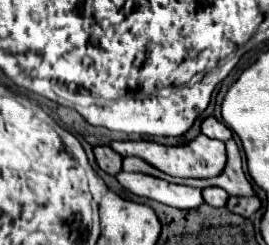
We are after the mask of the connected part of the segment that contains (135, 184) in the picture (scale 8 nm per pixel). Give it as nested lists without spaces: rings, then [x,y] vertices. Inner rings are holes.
[[[121,170],[117,174],[117,180],[119,180],[119,184],[123,188],[131,190],[133,194],[157,200],[157,202],[173,206],[173,208],[193,210],[193,208],[197,208],[203,202],[199,188],[171,184],[167,180],[161,180],[161,178],[155,178],[155,176],[149,176],[149,174],[123,172]]]

